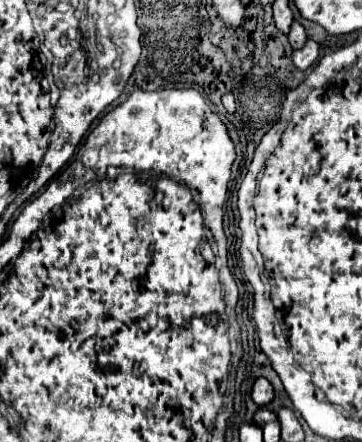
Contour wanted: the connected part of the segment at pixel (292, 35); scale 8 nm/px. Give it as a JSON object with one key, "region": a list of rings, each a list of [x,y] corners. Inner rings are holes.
{"region":[[[294,23],[290,33],[288,33],[288,41],[294,49],[302,49],[302,45],[306,45],[308,37],[306,37],[306,29],[300,23]]]}

